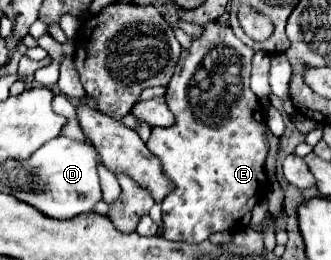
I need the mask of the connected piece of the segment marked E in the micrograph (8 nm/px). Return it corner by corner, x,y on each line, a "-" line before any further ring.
218,20
206,22
202,34
192,38
190,48
182,50
172,82
168,84
166,102
176,120
168,128
152,128
146,142
148,150
160,160
162,174
172,182
172,190
162,200
162,236
182,242
204,242
214,232
238,232
250,222
254,204
266,194
268,178
264,162
270,150
266,138
264,108
250,88
250,68
254,50
246,46
228,24

